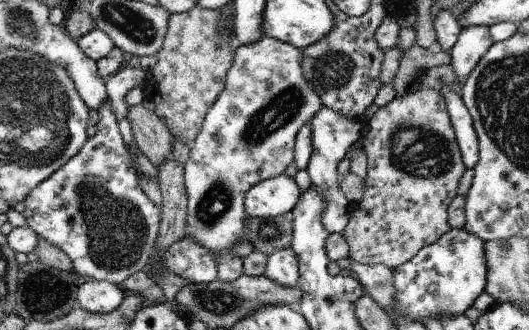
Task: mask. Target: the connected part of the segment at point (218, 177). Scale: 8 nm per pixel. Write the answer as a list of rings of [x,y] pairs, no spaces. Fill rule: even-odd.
[[[266,36],[262,37],[260,41],[256,41],[256,43],[236,47],[233,67],[230,67],[229,73],[226,75],[225,89],[222,91],[220,97],[217,98],[217,101],[214,102],[213,107],[210,107],[210,110],[205,115],[204,125],[201,127],[201,131],[197,135],[195,143],[190,146],[190,159],[188,159],[187,163],[184,165],[185,189],[188,195],[188,214],[186,219],[187,235],[195,243],[198,243],[200,247],[204,247],[204,249],[208,249],[210,253],[216,255],[219,268],[217,271],[217,279],[220,281],[231,282],[238,279],[238,277],[243,274],[243,259],[238,257],[236,245],[238,245],[238,241],[240,241],[240,237],[242,237],[244,233],[244,220],[248,217],[248,214],[244,210],[245,198],[248,196],[248,191],[256,186],[257,183],[285,173],[286,167],[288,167],[296,157],[297,134],[300,133],[301,127],[310,124],[314,115],[317,115],[318,111],[321,111],[322,109],[322,100],[318,97],[318,93],[314,91],[312,84],[309,81],[306,81],[304,69],[302,69],[302,59],[304,59],[304,53],[302,53],[301,49]]]

